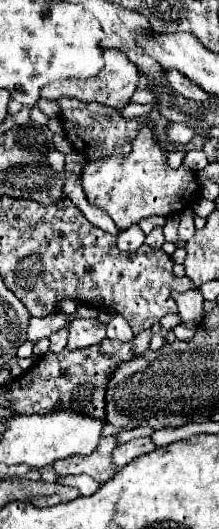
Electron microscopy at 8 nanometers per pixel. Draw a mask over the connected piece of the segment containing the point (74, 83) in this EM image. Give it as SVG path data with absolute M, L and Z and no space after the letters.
M104 48L102 56L106 60L106 66L102 68L102 72L98 72L98 76L92 76L90 80L56 80L54 84L46 84L46 88L42 88L40 98L60 100L62 96L70 96L78 98L80 102L100 102L110 108L126 106L138 86L138 68L128 60L124 52L118 52L114 48Z

